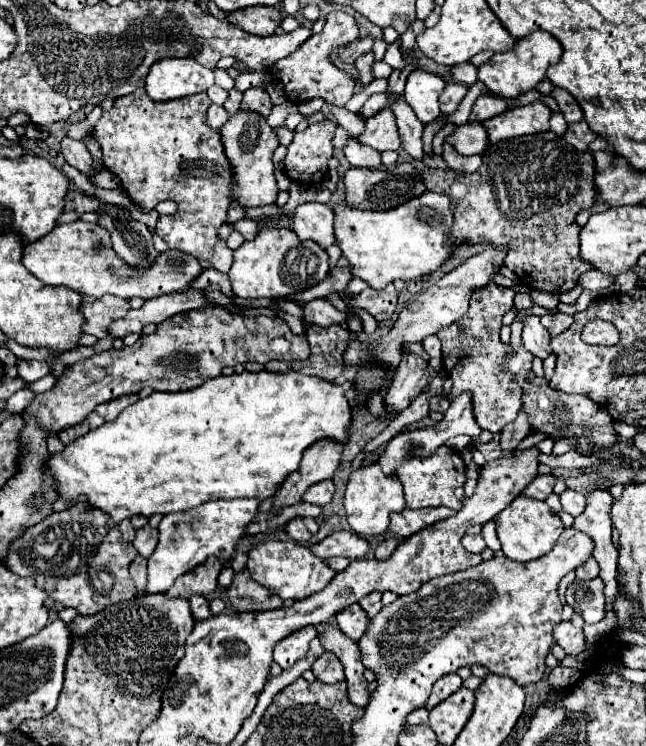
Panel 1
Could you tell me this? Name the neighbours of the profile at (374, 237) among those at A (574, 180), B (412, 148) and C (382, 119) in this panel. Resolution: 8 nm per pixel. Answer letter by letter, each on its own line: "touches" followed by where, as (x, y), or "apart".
A: touches (450, 210)
B: apart
C: apart

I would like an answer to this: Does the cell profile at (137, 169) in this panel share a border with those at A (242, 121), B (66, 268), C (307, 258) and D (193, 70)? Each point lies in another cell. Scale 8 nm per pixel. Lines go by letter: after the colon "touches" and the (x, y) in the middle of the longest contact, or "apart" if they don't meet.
A: touches (230, 167)
B: touches (185, 253)
C: touches (232, 262)
D: touches (170, 99)

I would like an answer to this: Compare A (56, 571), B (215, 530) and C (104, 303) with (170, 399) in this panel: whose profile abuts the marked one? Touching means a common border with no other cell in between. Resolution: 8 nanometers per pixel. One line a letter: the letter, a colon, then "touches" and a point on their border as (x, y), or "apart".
A: touches (106, 514)
B: touches (211, 500)
C: apart

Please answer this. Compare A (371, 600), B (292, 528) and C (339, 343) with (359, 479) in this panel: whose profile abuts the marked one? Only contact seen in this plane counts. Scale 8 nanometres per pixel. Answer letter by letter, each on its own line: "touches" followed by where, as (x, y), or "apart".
A: apart
B: apart
C: apart

